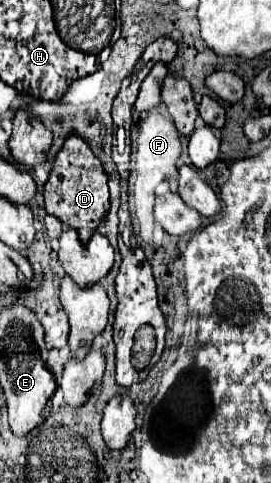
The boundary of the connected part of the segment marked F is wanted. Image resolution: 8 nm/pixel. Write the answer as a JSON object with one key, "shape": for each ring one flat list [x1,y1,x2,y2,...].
{"shape":[[152,109,144,123,140,125,138,133,138,151,136,151,136,183,134,183,134,203,136,203,136,217,140,223,140,239,152,245,152,231,154,231,154,189,162,181,170,183,170,191,178,191,178,157,182,151,180,133,172,121,168,121,158,109]]}

